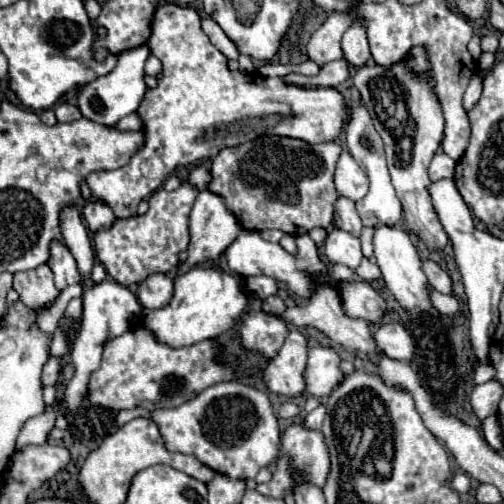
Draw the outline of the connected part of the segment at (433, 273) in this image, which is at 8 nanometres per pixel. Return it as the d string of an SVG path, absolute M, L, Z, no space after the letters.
M422 259L422 271L428 277L428 283L436 291L440 291L444 295L452 295L452 279L450 279L450 275L438 263L434 263L430 259Z

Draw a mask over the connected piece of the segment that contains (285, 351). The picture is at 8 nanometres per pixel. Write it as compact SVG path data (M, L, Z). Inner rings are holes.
M290 331L286 343L282 345L276 359L266 363L262 377L272 393L298 397L306 389L306 361L308 361L308 343L300 331Z

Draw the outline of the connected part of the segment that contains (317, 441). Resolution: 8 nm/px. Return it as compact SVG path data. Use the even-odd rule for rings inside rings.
M292 425L282 435L282 457L276 461L272 481L266 485L256 485L256 491L268 497L284 497L284 489L292 489L300 479L322 487L326 475L328 475L328 447L324 447L322 431L308 431L302 425ZM290 469L294 469L298 477L294 477Z

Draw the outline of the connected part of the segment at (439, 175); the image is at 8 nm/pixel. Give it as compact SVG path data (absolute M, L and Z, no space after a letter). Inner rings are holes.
M438 151L430 163L430 169L428 169L428 175L430 175L430 181L438 181L438 179L446 179L446 177L452 177L454 175L454 167L456 167L456 161L450 159L444 151Z

